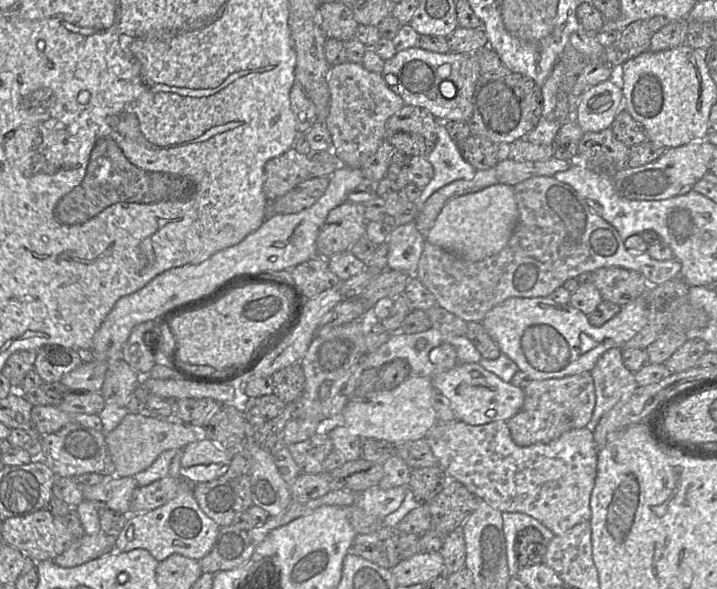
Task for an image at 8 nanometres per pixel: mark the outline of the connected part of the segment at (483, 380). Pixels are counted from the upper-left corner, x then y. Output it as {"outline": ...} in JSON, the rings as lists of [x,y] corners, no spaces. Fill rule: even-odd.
{"outline":[[[479,363],[458,364],[447,371],[425,377],[430,377],[433,387],[448,399],[456,419],[470,425],[508,421],[524,404],[523,389],[504,382]]]}

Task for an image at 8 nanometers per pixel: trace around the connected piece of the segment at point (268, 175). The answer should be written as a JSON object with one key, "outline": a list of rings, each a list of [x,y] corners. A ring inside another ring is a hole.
{"outline":[[[291,147],[283,154],[271,158],[265,164],[264,194],[268,201],[283,196],[298,184],[310,178],[310,155],[299,153]]]}

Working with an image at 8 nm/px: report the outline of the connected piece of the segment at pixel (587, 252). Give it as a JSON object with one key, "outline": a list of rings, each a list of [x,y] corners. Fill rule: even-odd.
{"outline":[[[533,177],[523,182],[516,184],[513,187],[514,197],[518,209],[518,223],[515,230],[508,241],[507,245],[496,255],[485,258],[478,262],[470,262],[462,259],[461,257],[442,249],[439,246],[433,245],[429,242],[424,243],[423,251],[418,261],[418,266],[415,272],[415,276],[421,281],[421,283],[433,294],[436,300],[436,305],[454,314],[455,316],[463,319],[466,322],[481,322],[486,313],[496,305],[502,303],[508,298],[535,298],[535,297],[547,297],[557,288],[561,287],[564,282],[571,278],[576,278],[582,273],[592,273],[600,268],[608,267],[620,267],[627,270],[632,270],[641,273],[650,285],[659,285],[680,275],[681,264],[676,259],[659,261],[655,260],[647,252],[631,253],[629,252],[618,234],[617,230],[606,222],[602,217],[597,215],[587,204],[587,202],[568,184],[560,182],[553,178],[548,177]]]}

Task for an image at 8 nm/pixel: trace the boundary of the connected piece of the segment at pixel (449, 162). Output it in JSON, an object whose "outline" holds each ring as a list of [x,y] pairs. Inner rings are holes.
{"outline":[[[439,123],[436,144],[426,158],[433,166],[434,175],[421,189],[415,202],[417,213],[432,193],[453,181],[470,180],[477,171],[463,159],[458,144],[451,139],[444,123]]]}

